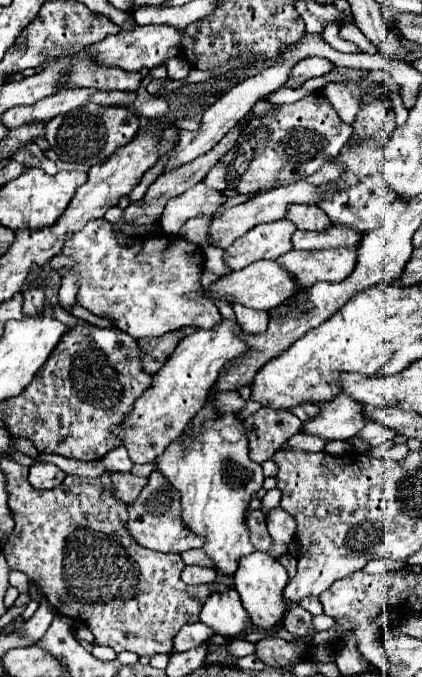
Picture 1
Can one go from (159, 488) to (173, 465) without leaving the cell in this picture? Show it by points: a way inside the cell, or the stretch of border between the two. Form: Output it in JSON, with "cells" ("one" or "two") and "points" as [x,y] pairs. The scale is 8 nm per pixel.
{"cells":"two","points":[[158,469],[168,478],[171,486],[180,492],[181,514],[185,526],[196,535],[206,538],[206,544],[201,548]]}

